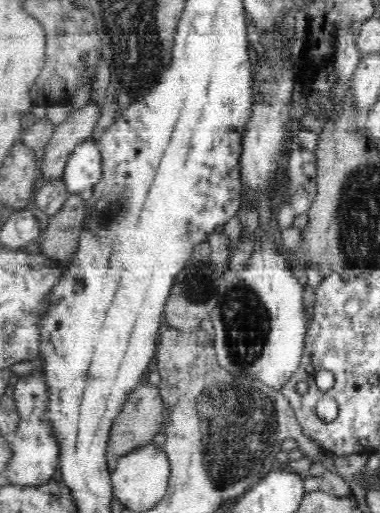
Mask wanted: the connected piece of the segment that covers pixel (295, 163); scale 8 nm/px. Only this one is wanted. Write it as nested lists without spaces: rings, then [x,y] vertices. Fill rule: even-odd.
[[[290,148],[286,158],[288,175],[291,175],[291,197],[279,209],[281,228],[289,229],[297,215],[307,212],[317,193],[317,158],[313,151]]]

